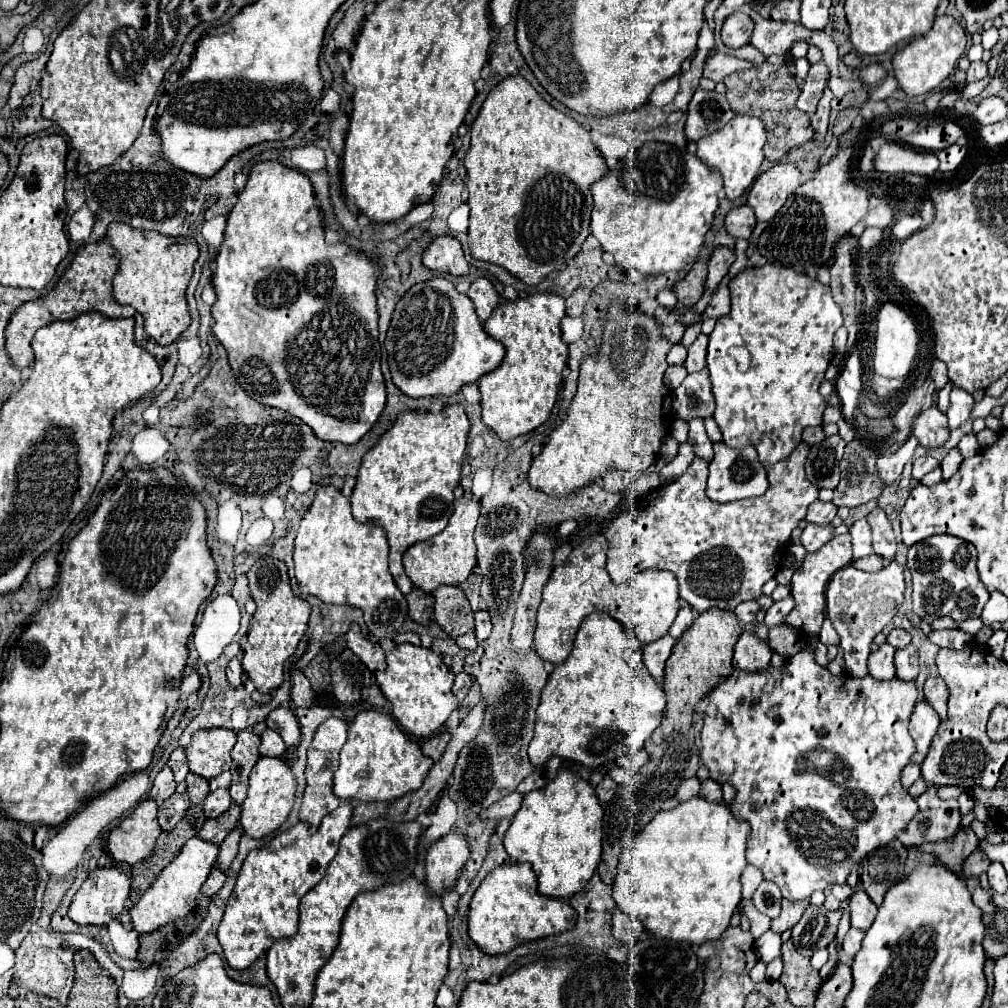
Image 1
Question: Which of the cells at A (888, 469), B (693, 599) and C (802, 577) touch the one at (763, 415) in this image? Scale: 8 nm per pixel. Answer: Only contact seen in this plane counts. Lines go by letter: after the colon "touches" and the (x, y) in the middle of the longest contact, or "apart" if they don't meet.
A: apart
B: touches (785, 457)
C: apart

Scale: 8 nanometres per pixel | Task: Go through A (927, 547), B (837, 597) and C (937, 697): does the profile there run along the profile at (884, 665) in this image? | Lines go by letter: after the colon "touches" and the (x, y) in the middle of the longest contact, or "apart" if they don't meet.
A: apart
B: touches (867, 665)
C: apart

